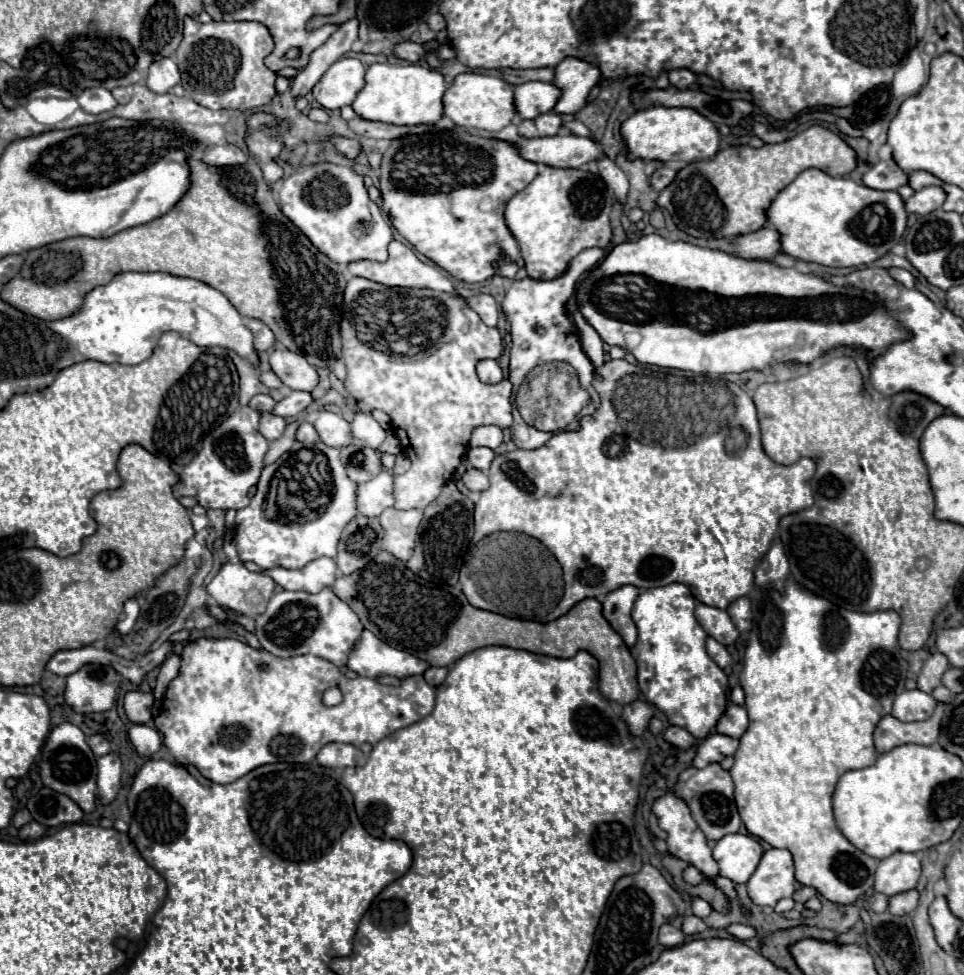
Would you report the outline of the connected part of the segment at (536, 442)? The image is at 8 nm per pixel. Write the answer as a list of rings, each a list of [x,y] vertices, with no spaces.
[[[515,408],[513,414],[515,414],[515,422],[511,426],[511,434],[517,448],[541,448],[551,438],[549,432],[539,432],[533,426],[527,426]]]

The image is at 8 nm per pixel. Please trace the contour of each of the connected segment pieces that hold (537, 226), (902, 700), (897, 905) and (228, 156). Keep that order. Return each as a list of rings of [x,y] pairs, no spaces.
[[[549,168],[525,190],[515,194],[505,208],[505,224],[515,236],[529,278],[553,280],[567,270],[567,264],[585,248],[607,248],[611,240],[609,212],[613,192],[601,178],[587,170]]]
[[[905,690],[899,694],[893,702],[893,716],[903,722],[919,722],[927,720],[927,716],[933,714],[937,702],[931,694],[925,694],[921,690]]]
[[[907,890],[907,892],[895,894],[895,896],[891,896],[891,898],[889,898],[889,912],[891,912],[891,914],[895,914],[895,916],[909,914],[909,912],[913,912],[913,910],[915,910],[917,900],[919,900],[917,890]]]
[[[225,144],[225,146],[209,146],[203,152],[201,158],[205,164],[209,166],[235,166],[235,164],[245,164],[247,162],[247,154],[241,152],[237,146]]]

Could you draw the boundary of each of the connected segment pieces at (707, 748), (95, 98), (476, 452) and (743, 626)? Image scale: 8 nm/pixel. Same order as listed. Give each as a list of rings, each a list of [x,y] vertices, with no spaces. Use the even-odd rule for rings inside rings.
[[[717,732],[709,734],[703,740],[703,744],[697,748],[697,756],[693,760],[693,766],[705,768],[707,764],[721,762],[723,758],[733,756],[737,752],[737,746],[739,746],[739,740],[735,740],[735,738],[729,738],[729,736],[717,734]]]
[[[89,88],[81,96],[77,96],[77,102],[89,114],[101,114],[117,106],[117,100],[107,88]]]
[[[471,448],[471,450],[467,452],[469,464],[471,464],[473,468],[481,470],[481,472],[487,472],[487,470],[489,470],[493,458],[495,458],[495,454],[493,454],[491,448]]]
[[[739,598],[727,608],[731,620],[739,628],[739,632],[747,632],[751,628],[751,600],[749,598]]]

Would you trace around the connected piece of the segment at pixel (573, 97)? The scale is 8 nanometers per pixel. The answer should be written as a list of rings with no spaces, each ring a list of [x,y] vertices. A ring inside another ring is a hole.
[[[565,58],[561,64],[555,66],[553,84],[563,88],[563,96],[559,96],[555,104],[557,114],[577,114],[589,102],[589,90],[597,84],[599,70],[587,62],[577,58]]]

